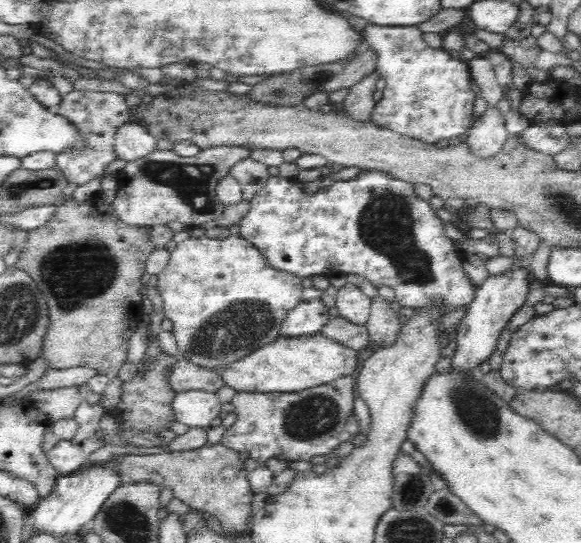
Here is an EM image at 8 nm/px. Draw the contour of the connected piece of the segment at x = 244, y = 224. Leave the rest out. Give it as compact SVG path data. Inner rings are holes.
M382 171L362 172L356 178L337 181L327 190L318 190L309 196L304 193L302 183L276 176L267 180L249 204L248 213L239 222L239 235L261 251L274 269L295 274L300 279L356 274L377 289L390 288L402 308L431 308L439 314L447 314L461 308L466 311L474 302L478 287L463 269L460 250L444 233L442 219L436 214L437 203L429 204L420 199L409 182L382 174Z

